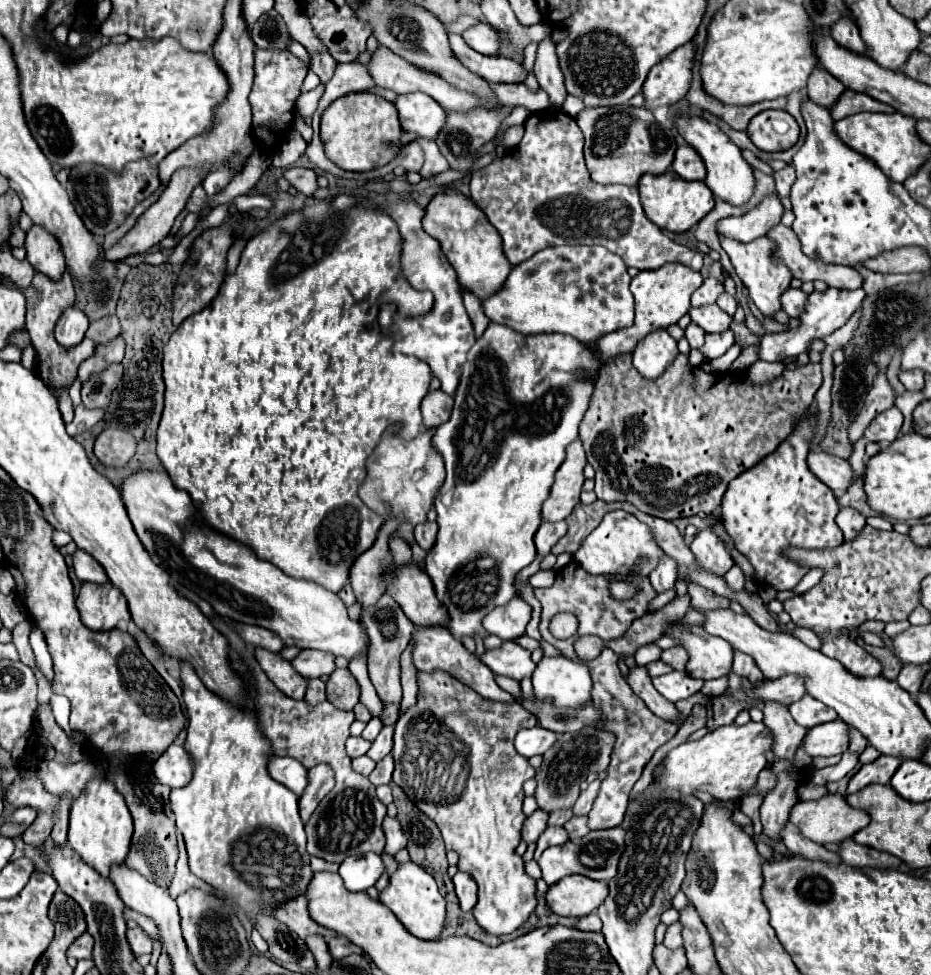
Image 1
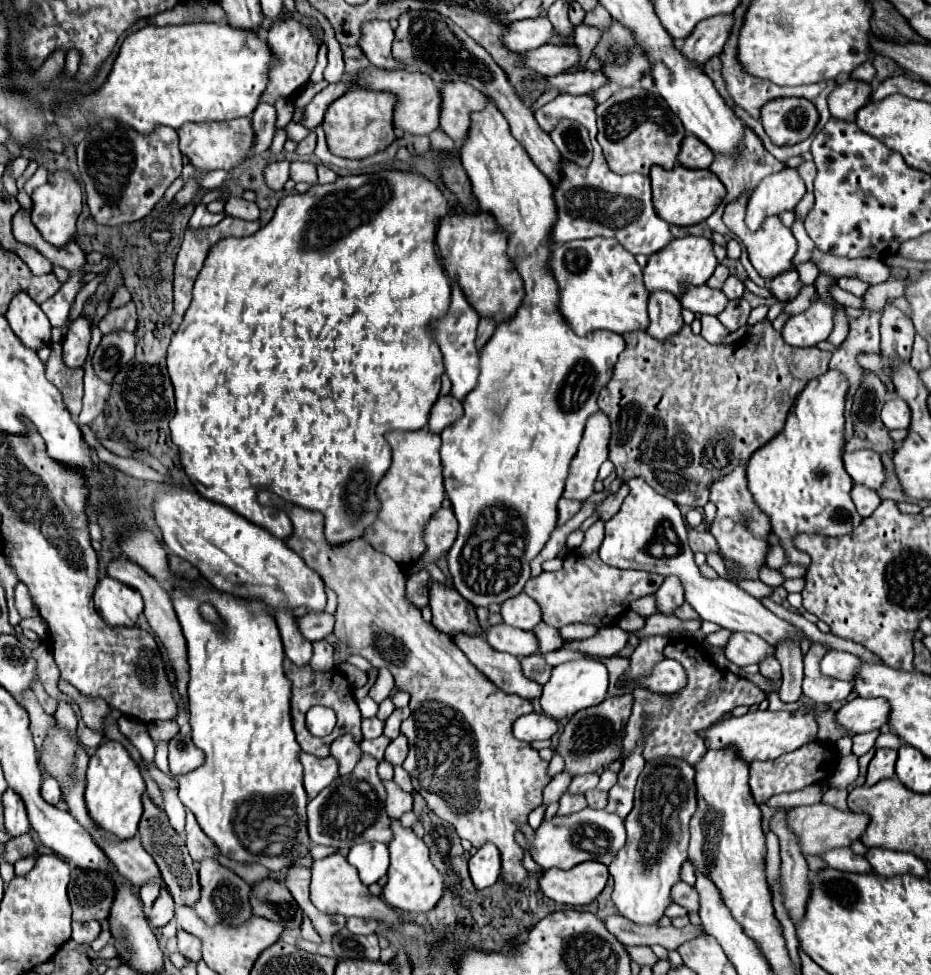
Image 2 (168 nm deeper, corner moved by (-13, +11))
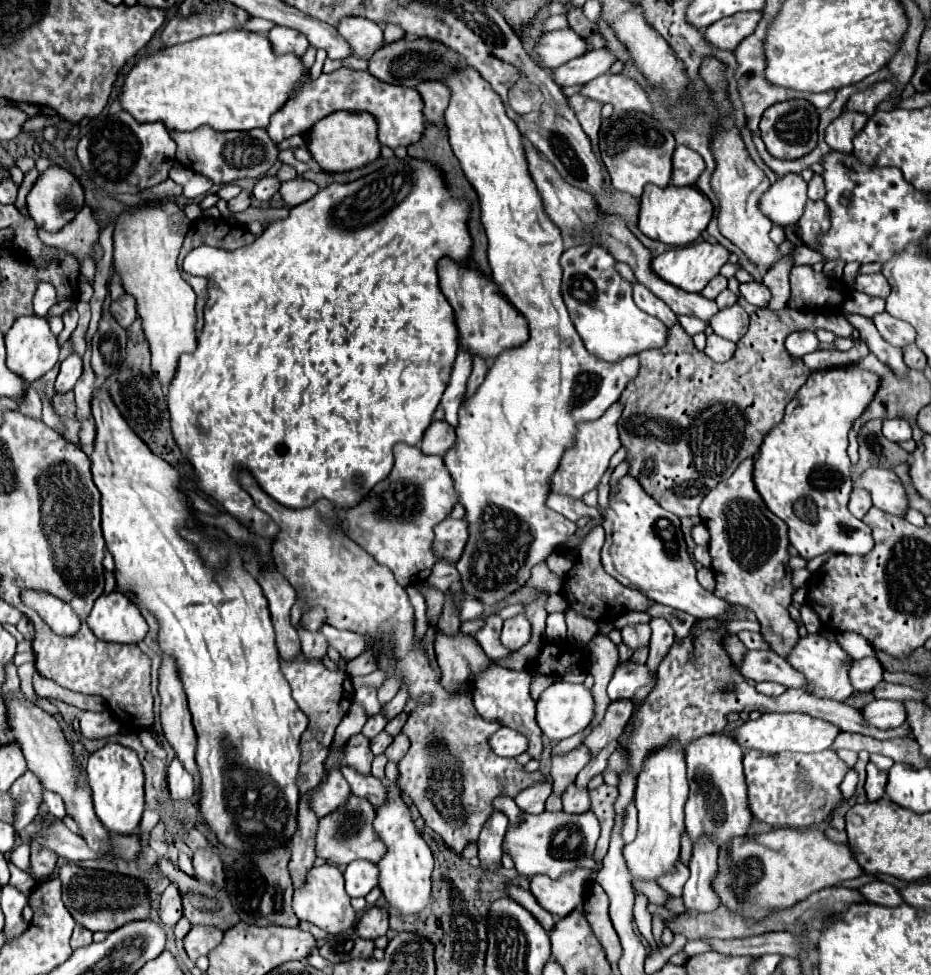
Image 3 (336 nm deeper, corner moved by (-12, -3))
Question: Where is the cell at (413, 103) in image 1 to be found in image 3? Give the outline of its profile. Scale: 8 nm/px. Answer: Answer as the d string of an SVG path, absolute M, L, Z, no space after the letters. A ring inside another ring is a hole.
M346 67L330 75L322 73L316 81L306 81L294 93L294 97L290 97L286 105L272 115L266 131L270 137L274 137L274 143L280 143L286 137L308 133L316 121L336 111L366 111L374 115L378 123L378 141L390 149L396 149L400 145L408 147L410 143L416 143L424 131L422 99L416 89L394 87L374 79L368 71L352 71Z

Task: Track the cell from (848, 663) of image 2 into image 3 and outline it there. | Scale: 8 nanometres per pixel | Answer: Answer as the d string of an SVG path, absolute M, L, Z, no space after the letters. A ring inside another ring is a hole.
M864 657L862 661L854 661L854 663L852 663L850 681L852 681L852 685L854 685L856 691L870 691L870 689L874 689L882 679L884 679L884 669L882 669L882 665L880 665L880 661L878 661L876 657Z

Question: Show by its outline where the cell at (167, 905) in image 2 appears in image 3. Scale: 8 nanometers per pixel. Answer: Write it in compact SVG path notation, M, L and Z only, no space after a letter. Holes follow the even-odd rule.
M172 883L166 887L166 891L162 893L160 899L160 919L166 927L174 927L174 923L178 923L178 919L182 917L182 897L178 887Z

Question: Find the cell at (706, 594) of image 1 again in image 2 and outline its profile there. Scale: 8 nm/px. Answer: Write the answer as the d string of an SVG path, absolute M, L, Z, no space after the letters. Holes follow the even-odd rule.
M727 579L727 581L739 585L743 591L747 591L749 595L753 595L753 597L757 597L757 599L761 599L761 597L769 597L769 595L773 593L773 587L769 587L769 585L759 581L759 579L743 579L743 581Z

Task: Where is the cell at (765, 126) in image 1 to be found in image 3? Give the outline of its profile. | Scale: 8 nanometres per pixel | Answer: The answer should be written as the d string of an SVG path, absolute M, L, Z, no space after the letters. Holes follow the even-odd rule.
M788 99L768 107L760 121L760 135L768 153L776 159L798 159L810 153L818 143L818 111L806 99Z

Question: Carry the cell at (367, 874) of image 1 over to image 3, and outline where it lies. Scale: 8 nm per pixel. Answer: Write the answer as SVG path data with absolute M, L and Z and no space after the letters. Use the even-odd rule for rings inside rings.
M352 861L344 871L346 893L350 897L366 897L372 891L372 887L376 887L376 879L378 871L374 863Z

